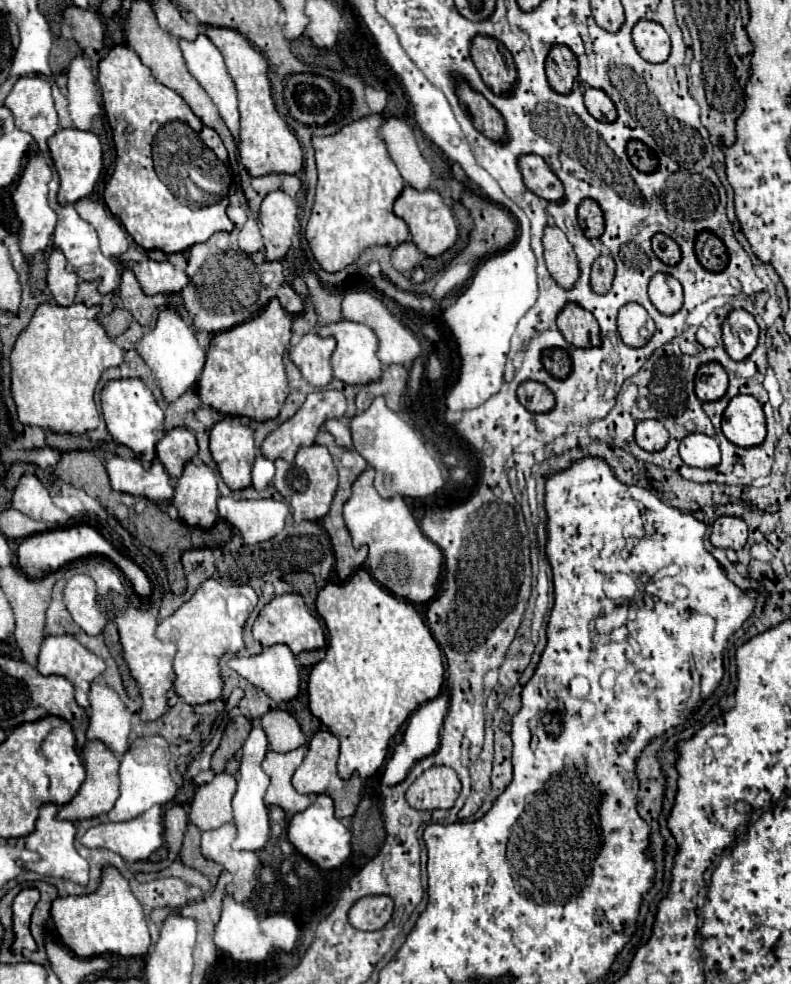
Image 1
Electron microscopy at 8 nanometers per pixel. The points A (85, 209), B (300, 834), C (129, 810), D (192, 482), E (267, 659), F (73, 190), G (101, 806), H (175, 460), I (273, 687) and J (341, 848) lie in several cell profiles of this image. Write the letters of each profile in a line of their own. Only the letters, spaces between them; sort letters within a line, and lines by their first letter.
A
B J
C
D
E I
F
G
H

